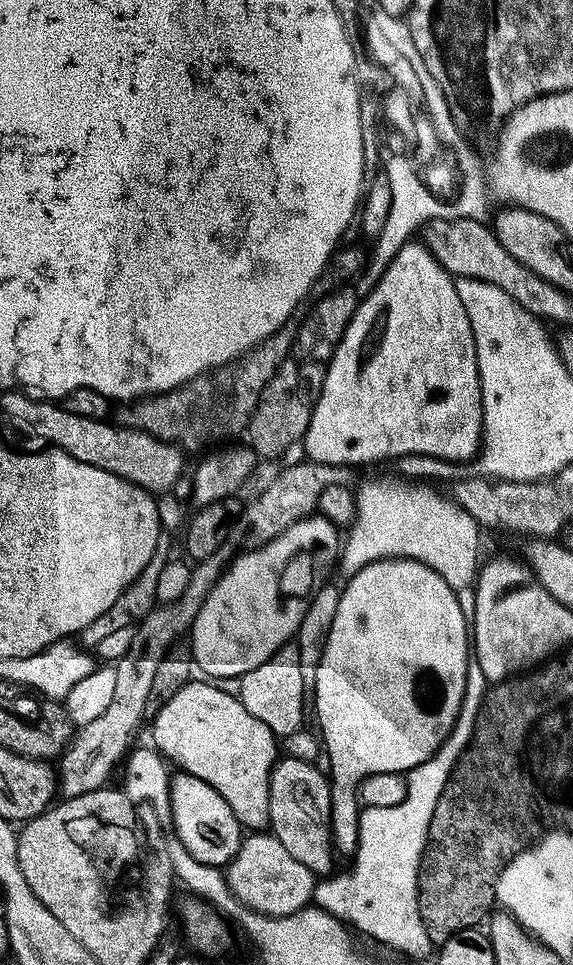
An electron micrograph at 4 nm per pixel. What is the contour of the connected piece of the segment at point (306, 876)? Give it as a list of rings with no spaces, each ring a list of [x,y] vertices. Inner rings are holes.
[[[252,830],[241,839],[240,848],[226,866],[232,891],[248,907],[263,916],[289,916],[313,903],[317,877],[286,851],[286,846],[268,830]]]

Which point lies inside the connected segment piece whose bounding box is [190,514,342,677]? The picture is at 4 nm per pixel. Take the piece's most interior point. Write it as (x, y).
(256, 607)

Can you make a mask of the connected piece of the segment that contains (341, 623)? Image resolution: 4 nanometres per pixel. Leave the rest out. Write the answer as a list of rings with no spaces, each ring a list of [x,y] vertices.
[[[403,558],[374,560],[362,570],[355,572],[347,583],[348,585],[346,583],[343,585],[338,602],[338,614],[334,614],[334,626],[330,630],[326,650],[316,671],[314,695],[316,695],[316,720],[320,723],[318,732],[322,737],[322,748],[326,756],[328,752],[328,764],[333,772],[331,775],[333,777],[336,775],[344,784],[356,786],[360,781],[374,774],[387,772],[407,774],[430,759],[444,745],[444,739],[452,733],[452,727],[456,724],[464,701],[470,659],[470,620],[462,614],[462,606],[458,606],[456,591],[446,586],[444,579],[434,570],[430,570],[430,566],[419,564],[416,560]]]

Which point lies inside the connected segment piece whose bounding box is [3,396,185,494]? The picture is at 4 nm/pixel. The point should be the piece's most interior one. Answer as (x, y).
(144, 460)

